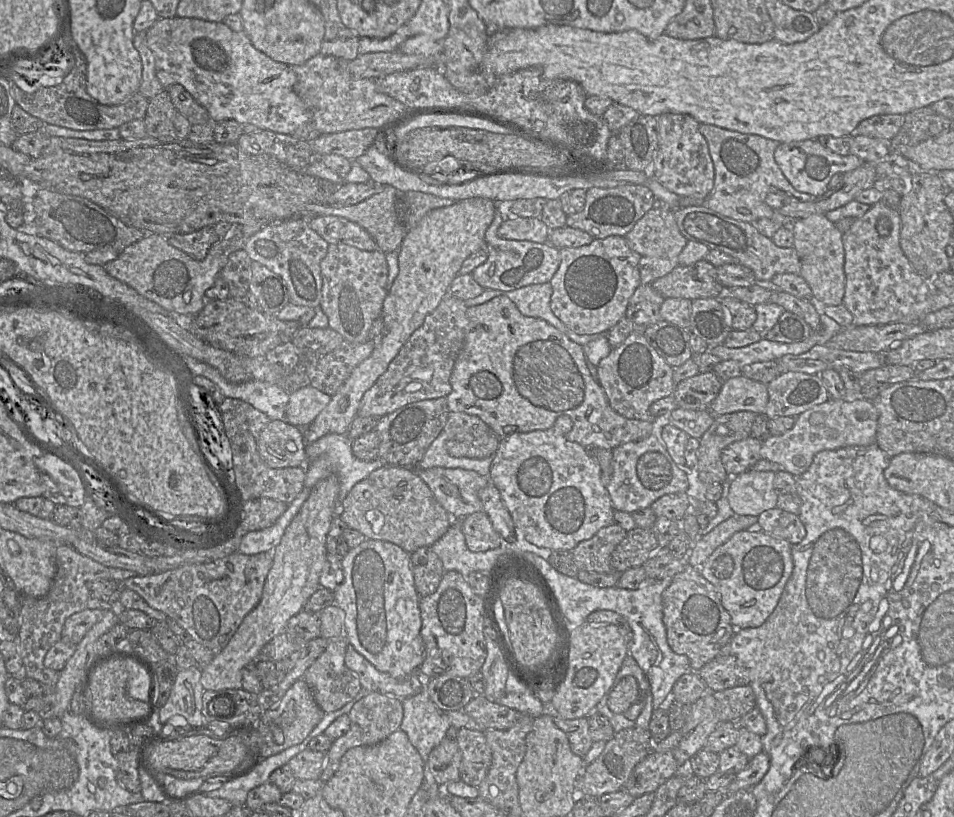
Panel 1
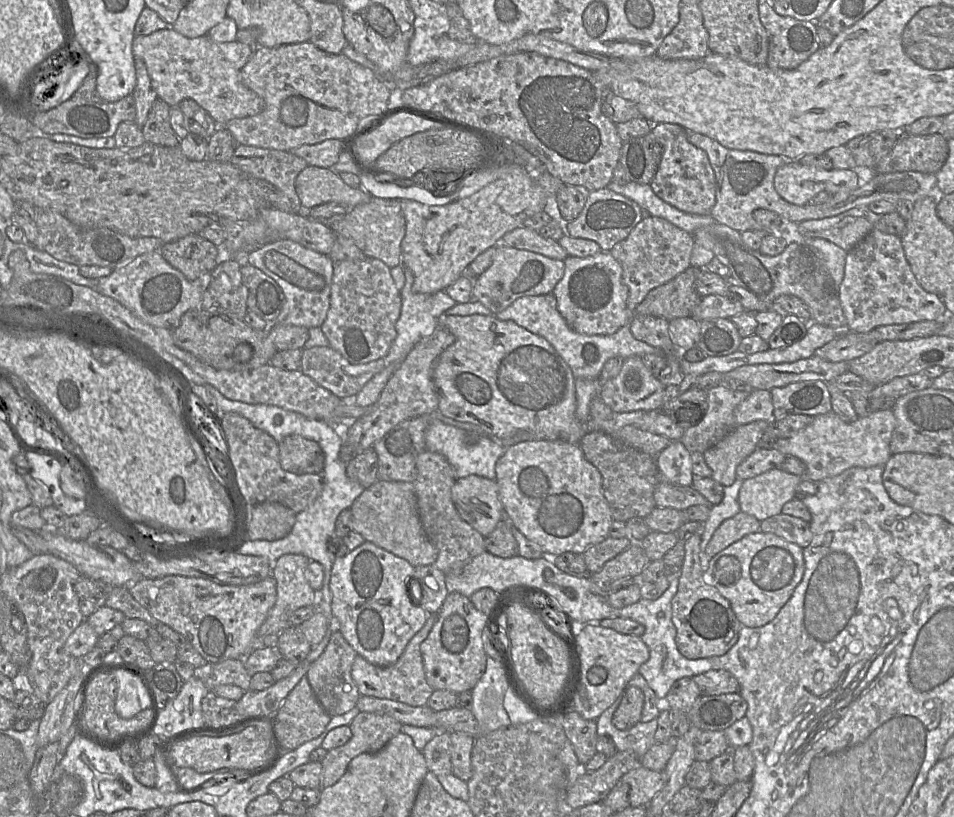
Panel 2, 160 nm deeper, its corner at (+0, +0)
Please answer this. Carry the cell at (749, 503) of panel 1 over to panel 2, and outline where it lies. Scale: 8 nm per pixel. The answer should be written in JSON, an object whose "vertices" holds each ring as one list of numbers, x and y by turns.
{"vertices":[[772,469,743,480,739,491,740,510,759,521,782,513,784,504,796,498,796,488,802,477]]}

